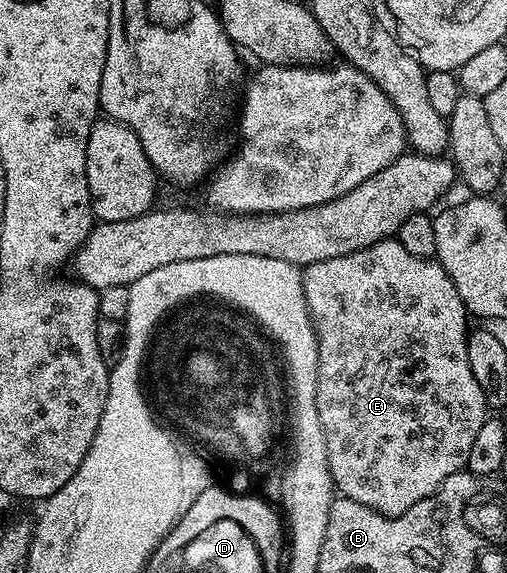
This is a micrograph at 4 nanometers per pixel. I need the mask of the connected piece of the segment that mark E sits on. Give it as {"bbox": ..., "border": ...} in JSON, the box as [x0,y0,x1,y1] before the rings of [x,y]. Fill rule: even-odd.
{"bbox":[301,238,488,516],"border":[[[397,238],[381,240],[367,248],[344,254],[340,258],[328,258],[324,262],[309,264],[301,269],[306,309],[314,321],[314,333],[318,339],[318,373],[316,374],[316,410],[320,414],[320,426],[324,430],[324,442],[328,450],[328,466],[339,493],[360,506],[368,506],[385,516],[399,516],[404,510],[412,510],[416,502],[424,502],[438,491],[452,474],[463,471],[468,453],[480,426],[488,419],[488,405],[484,390],[472,374],[468,358],[468,313],[452,278],[442,269],[437,259],[426,259],[409,253]]]}

